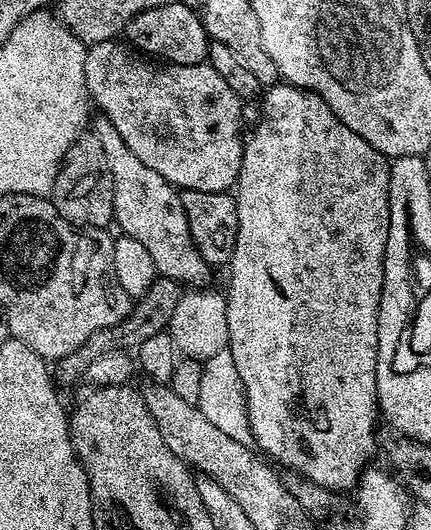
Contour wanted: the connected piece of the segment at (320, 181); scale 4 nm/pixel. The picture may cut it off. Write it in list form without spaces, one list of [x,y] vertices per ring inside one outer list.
[[[277,82],[263,93],[262,107],[260,108],[260,119],[256,121],[251,129],[252,133],[247,133],[244,142],[244,153],[242,154],[242,166],[240,167],[240,177],[236,179],[234,185],[234,195],[236,197],[236,205],[238,206],[238,242],[234,246],[234,254],[230,261],[230,269],[232,273],[228,276],[228,292],[226,291],[226,299],[228,309],[226,310],[226,322],[228,323],[228,346],[227,349],[234,356],[234,363],[237,366],[238,376],[244,387],[245,406],[248,408],[249,430],[251,439],[254,441],[255,447],[269,461],[278,463],[284,467],[289,473],[302,475],[310,483],[316,483],[322,489],[339,490],[338,488],[349,488],[349,490],[357,487],[360,479],[360,473],[365,471],[368,459],[372,455],[377,455],[378,440],[376,444],[376,416],[378,420],[378,405],[376,402],[376,363],[378,362],[378,318],[380,317],[380,295],[382,294],[382,282],[384,281],[384,251],[386,250],[386,238],[388,237],[388,223],[390,222],[390,206],[388,199],[390,198],[390,160],[389,157],[383,156],[378,150],[374,150],[374,146],[370,146],[370,142],[366,142],[366,138],[362,138],[358,134],[354,134],[354,130],[350,130],[350,126],[346,126],[334,114],[334,110],[330,110],[330,106],[326,106],[326,102],[321,96],[315,96],[314,93],[308,91],[307,88],[296,88],[292,84]]]

